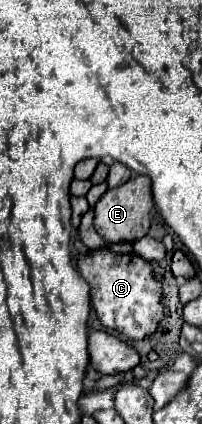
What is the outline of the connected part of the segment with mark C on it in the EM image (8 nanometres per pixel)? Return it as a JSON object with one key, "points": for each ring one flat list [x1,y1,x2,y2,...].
{"points":[[94,249,94,251,88,251,88,253,78,257,78,271,92,285,92,307,106,329,114,329,120,335,128,337,130,341,140,341,158,329,158,323,164,319,162,281,156,279,150,261,146,261,134,253,118,255,118,253,112,253,108,249]]}

